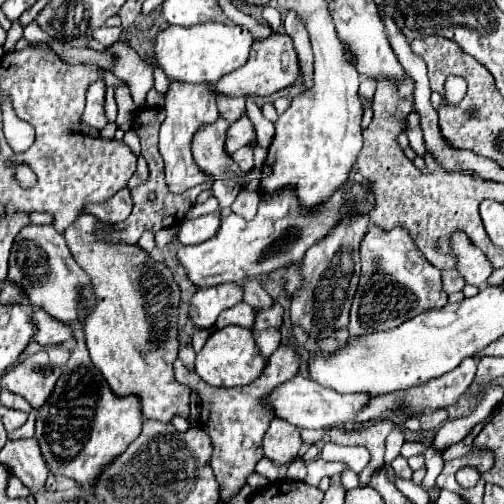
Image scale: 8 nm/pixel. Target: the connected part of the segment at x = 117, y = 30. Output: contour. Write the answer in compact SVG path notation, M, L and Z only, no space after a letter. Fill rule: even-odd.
M100 27L92 35L102 45L114 45L120 39L120 35L122 35L122 27Z

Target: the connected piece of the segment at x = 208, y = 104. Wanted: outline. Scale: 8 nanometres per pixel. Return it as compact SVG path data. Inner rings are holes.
M170 81L168 91L164 95L164 111L166 119L160 125L160 155L166 163L166 183L170 191L182 193L204 181L204 173L200 171L200 167L196 167L192 159L190 143L194 133L204 123L214 123L218 119L216 93L212 93L212 85L184 85L180 81Z

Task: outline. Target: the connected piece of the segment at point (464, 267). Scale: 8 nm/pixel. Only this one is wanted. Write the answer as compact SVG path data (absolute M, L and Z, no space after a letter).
M450 233L450 249L456 257L456 271L468 285L480 287L492 275L492 261L462 233Z

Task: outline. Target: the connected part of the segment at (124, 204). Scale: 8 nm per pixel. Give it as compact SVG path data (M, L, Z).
M124 187L102 205L88 205L84 213L92 213L104 223L120 223L128 219L130 211L132 211L132 197L130 197L130 189Z

